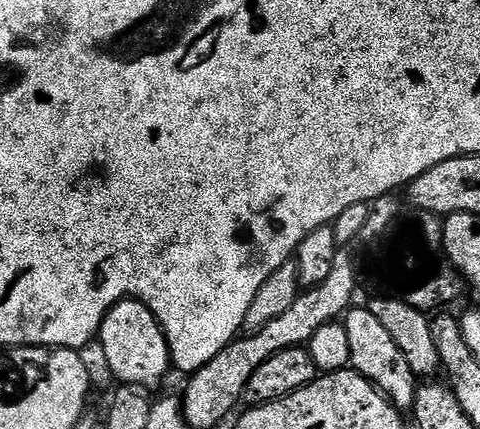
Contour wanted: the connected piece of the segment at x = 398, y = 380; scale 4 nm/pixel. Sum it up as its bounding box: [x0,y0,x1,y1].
[344,307,416,411]

